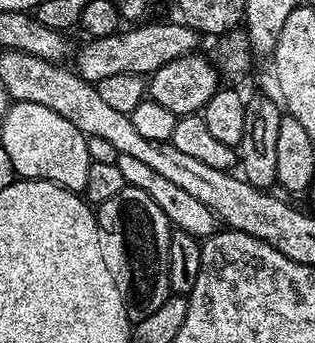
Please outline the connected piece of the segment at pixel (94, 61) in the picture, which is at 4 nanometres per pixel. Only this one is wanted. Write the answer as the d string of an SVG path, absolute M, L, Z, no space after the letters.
M148 20L143 24L136 24L128 28L132 30L121 28L110 36L88 38L85 46L75 51L74 69L76 73L93 84L106 80L106 76L122 76L123 74L150 76L158 72L162 64L170 64L170 60L178 60L193 53L199 47L196 45L202 42L201 35L184 25L183 21L152 21Z

